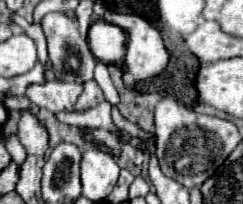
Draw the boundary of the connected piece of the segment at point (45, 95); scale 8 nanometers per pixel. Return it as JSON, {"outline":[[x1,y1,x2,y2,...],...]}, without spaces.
{"outline":[[45,82,43,86,35,84,27,88,27,96,31,102,35,102,41,108,47,108,51,112,71,112,75,106,75,100,81,94,81,84,71,82]]}

